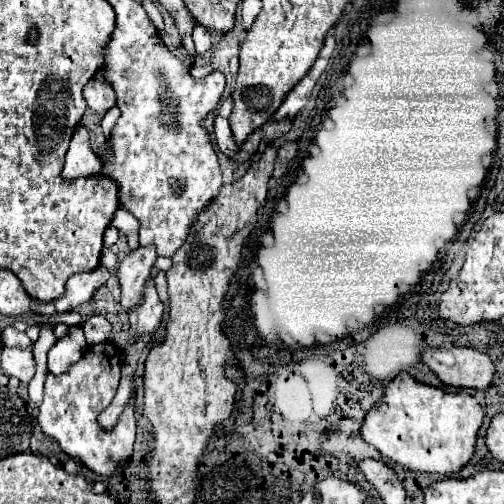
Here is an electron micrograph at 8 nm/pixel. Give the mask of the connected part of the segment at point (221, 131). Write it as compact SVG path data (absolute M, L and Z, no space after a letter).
M216 116L216 142L218 142L218 148L230 158L234 160L234 156L238 154L238 144L234 142L234 136L230 132L230 126L228 126L228 120L224 120L222 116Z

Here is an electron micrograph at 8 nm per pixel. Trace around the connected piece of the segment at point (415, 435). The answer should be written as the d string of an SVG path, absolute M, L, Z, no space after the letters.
M402 372L386 386L382 400L368 412L364 426L362 426L362 438L368 444L376 446L382 456L402 464L408 470L452 474L452 472L460 472L470 462L474 454L478 430L482 426L482 418L484 418L484 412L474 396L452 394L452 392L446 392L444 388L422 384L414 380L410 374Z

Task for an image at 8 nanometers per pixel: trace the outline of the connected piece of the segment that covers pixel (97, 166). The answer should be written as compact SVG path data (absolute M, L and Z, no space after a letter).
M78 126L78 130L72 136L68 154L66 154L66 164L62 170L62 176L66 180L74 180L80 176L96 176L102 170L102 162L98 162L98 156L90 148L88 140L88 128Z

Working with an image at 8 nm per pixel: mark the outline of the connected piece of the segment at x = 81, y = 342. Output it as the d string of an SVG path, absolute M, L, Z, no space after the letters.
M70 328L66 338L60 338L48 352L48 372L58 376L78 362L86 352L86 340L80 328Z

